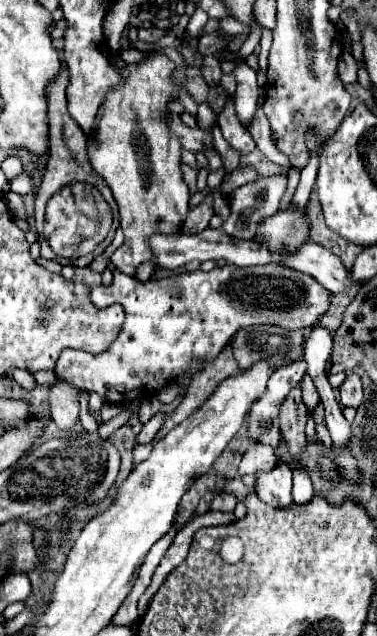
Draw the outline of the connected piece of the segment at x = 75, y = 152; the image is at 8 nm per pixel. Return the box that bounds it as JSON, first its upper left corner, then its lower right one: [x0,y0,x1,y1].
[34,65,120,267]

